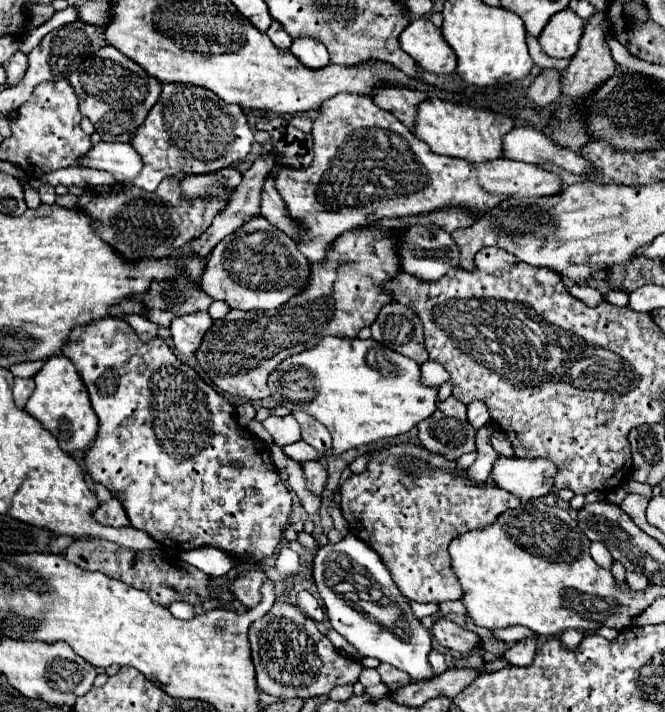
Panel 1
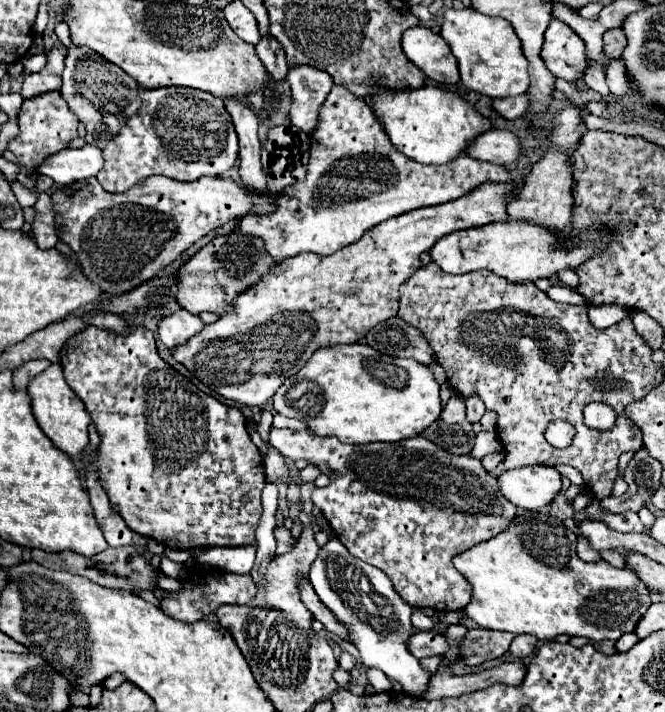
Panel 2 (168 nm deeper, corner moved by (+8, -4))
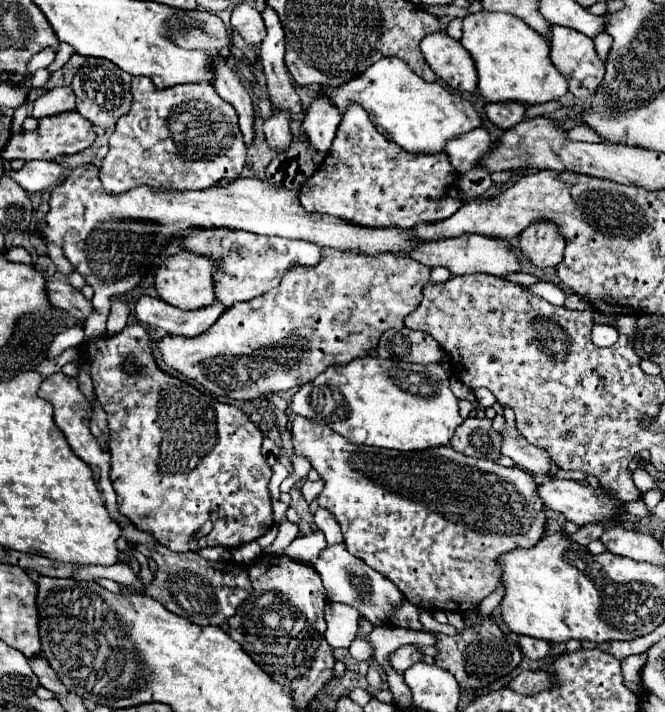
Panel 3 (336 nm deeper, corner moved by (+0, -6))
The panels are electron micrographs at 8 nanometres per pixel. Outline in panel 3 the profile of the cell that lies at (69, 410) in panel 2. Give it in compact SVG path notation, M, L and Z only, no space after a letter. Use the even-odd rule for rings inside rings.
M53 373L51 377L47 377L47 379L41 383L41 387L39 387L37 395L39 395L41 399L45 399L45 401L49 401L49 403L53 405L53 409L55 409L55 423L57 423L57 425L59 425L59 429L65 433L65 439L67 439L67 443L71 445L71 449L75 451L75 455L77 455L77 457L81 457L85 463L89 463L89 465L93 465L93 467L99 467L101 476L99 478L98 485L99 488L101 488L101 493L109 514L121 527L121 536L125 537L127 541L131 543L144 544L149 548L154 547L157 542L153 539L151 533L138 530L119 512L116 493L113 489L111 480L109 479L109 461L111 461L111 457L109 457L109 453L103 449L103 445L101 445L101 443L91 435L91 431L89 431L91 403L89 403L89 399L81 393L77 379L75 379L75 377L69 377L69 375L65 375L65 373Z

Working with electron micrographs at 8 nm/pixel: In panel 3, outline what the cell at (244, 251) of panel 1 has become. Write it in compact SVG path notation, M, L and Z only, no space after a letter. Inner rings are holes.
M179 251L179 253L167 257L165 261L161 261L155 267L155 273L153 273L155 291L169 305L173 305L177 309L183 309L183 311L195 311L195 309L211 305L213 299L215 299L213 275L211 273L213 273L213 261L209 257Z

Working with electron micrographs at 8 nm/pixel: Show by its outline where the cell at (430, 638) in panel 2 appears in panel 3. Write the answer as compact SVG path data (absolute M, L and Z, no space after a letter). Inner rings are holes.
M403 645L401 649L393 651L389 665L393 665L393 669L397 669L397 673L403 673L405 669L409 669L417 661L421 661L421 653L413 645Z

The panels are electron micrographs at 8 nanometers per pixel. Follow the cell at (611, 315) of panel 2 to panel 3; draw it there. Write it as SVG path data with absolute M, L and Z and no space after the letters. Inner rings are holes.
M595 325L593 327L593 341L597 347L609 347L617 341L617 329L609 325Z

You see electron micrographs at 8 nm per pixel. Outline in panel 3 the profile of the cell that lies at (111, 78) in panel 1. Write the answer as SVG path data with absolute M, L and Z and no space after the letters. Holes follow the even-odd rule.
M87 57L85 63L79 67L79 71L73 77L73 91L77 95L77 111L89 119L93 125L99 125L103 129L109 129L117 123L121 115L125 115L131 107L131 75L117 69L111 61L97 59L97 57Z

